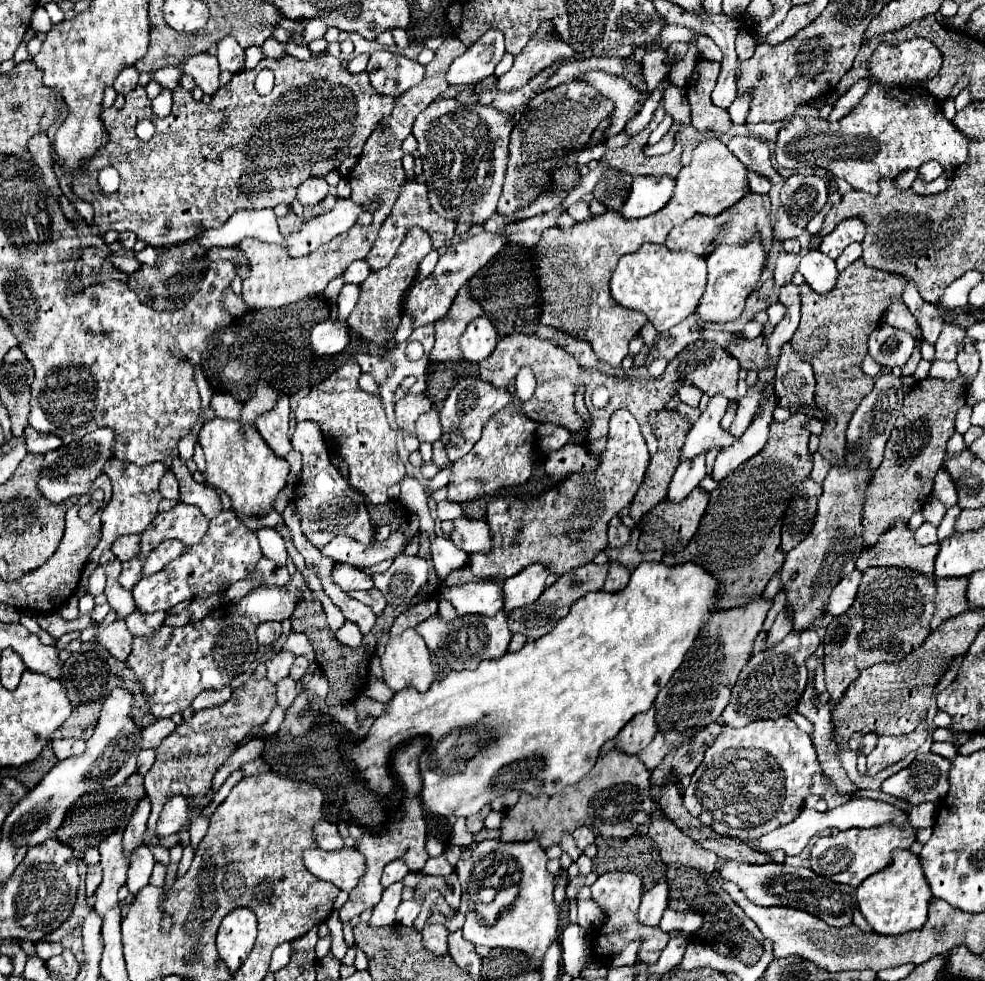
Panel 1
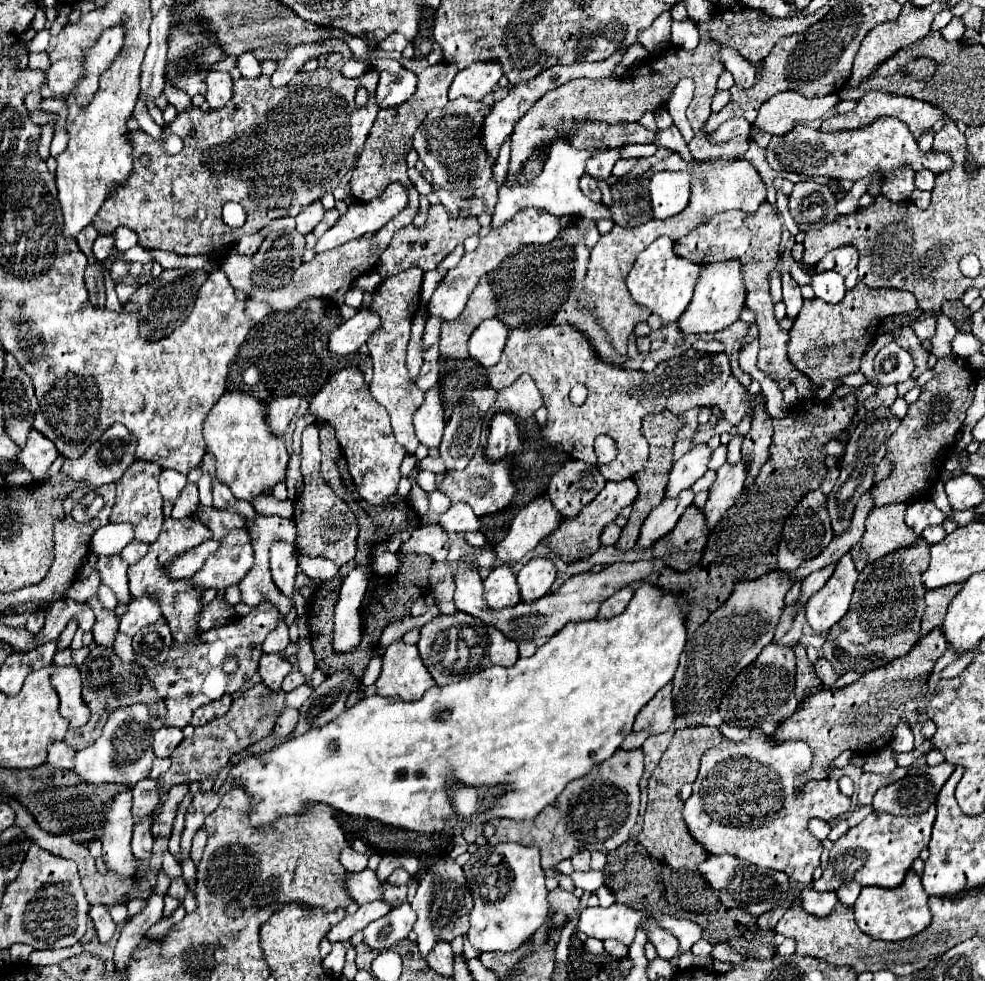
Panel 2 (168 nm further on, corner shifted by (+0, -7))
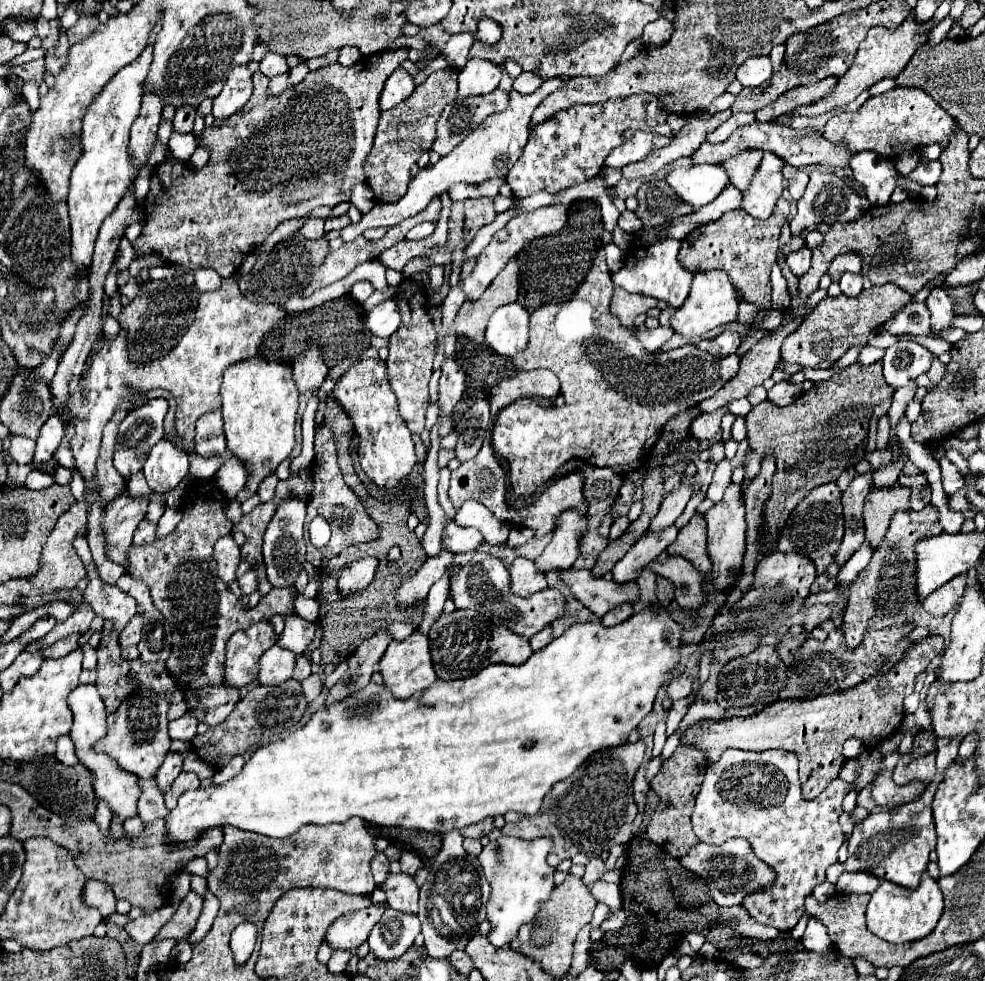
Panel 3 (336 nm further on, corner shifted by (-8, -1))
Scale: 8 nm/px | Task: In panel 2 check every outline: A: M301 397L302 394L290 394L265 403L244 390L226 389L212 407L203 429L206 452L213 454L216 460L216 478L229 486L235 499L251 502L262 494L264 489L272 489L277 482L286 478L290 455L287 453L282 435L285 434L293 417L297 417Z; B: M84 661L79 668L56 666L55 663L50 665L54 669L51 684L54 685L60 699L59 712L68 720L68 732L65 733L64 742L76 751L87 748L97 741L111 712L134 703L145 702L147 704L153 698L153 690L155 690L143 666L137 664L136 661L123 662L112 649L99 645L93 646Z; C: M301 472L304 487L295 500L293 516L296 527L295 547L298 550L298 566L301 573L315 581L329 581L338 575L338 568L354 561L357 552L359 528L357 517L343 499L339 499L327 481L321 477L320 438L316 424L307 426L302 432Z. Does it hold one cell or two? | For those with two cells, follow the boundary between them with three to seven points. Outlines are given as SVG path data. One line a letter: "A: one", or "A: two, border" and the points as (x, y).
A: two, border (268, 403), (266, 421), (272, 431), (281, 437)
B: two, border (78, 668), (81, 696), (90, 717), (82, 726), (68, 729)
C: two, border (298, 553), (300, 552), (311, 557), (319, 556), (326, 558), (338, 567)

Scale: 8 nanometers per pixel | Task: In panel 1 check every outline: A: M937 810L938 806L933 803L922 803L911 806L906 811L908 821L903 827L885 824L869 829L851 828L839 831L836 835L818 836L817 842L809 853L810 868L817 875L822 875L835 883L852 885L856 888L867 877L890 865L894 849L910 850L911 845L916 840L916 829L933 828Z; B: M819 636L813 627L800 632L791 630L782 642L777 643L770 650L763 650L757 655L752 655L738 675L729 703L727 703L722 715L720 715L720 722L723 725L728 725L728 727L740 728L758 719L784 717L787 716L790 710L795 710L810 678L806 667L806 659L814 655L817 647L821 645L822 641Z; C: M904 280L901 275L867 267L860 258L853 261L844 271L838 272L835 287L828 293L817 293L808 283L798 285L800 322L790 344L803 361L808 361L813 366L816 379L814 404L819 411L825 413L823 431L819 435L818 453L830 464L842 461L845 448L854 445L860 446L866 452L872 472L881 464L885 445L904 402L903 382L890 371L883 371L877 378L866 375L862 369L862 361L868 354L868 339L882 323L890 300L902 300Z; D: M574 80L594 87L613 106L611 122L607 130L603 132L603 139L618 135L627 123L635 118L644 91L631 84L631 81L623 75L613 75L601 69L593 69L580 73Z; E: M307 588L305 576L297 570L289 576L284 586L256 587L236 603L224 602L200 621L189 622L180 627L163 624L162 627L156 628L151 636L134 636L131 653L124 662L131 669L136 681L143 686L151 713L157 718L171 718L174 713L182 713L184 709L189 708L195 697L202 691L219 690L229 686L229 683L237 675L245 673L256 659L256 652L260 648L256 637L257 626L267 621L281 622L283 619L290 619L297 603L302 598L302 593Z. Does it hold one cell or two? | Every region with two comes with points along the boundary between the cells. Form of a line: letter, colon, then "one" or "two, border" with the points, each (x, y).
A: one
B: one
C: two, border (875, 378), (871, 390), (858, 403), (846, 426), (845, 439), (847, 446)
D: one
E: one

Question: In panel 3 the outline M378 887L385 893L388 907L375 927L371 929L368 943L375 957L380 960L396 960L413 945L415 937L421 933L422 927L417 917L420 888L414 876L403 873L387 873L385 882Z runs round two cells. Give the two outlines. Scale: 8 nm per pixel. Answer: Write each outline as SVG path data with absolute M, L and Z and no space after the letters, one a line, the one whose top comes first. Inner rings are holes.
M387 873L385 882L378 887L385 893L388 907L408 914L418 913L420 888L414 876Z
M387 907L368 937L369 947L380 960L396 960L413 945L422 927L416 914Z

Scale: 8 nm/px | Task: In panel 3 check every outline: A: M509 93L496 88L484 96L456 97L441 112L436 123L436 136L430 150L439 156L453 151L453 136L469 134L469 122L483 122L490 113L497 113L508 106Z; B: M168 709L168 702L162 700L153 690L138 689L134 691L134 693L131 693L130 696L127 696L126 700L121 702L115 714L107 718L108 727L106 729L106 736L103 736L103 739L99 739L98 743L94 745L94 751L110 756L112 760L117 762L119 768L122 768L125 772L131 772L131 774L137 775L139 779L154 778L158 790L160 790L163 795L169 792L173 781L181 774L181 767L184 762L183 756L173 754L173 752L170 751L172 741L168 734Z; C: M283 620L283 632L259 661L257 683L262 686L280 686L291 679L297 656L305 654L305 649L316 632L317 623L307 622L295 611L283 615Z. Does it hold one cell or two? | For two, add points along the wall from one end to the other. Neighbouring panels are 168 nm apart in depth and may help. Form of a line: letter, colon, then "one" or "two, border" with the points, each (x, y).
A: one
B: two, border (170, 751), (163, 758), (154, 773), (154, 777)
C: two, border (276, 643), (290, 649), (297, 655)

